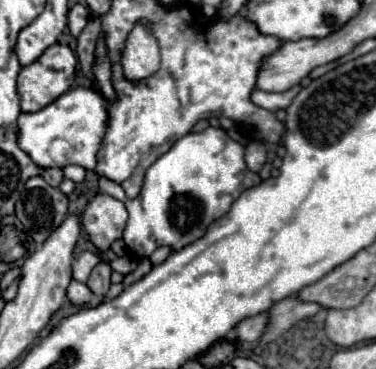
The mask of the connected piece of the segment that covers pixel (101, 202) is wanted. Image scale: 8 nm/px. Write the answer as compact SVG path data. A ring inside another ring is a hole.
M95 194L83 210L83 228L99 250L107 250L113 240L121 238L127 210L123 202L109 194Z

